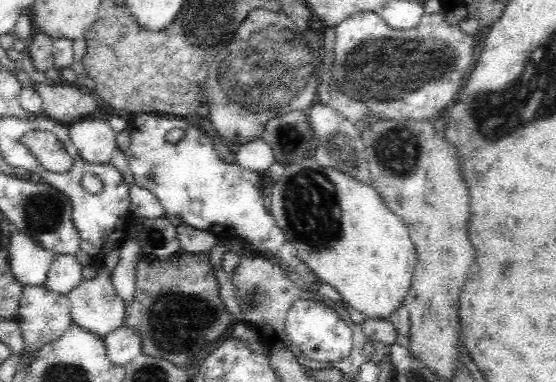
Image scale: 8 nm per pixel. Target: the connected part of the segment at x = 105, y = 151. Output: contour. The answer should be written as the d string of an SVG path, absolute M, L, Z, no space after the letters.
M84 117L68 125L70 140L89 163L105 163L115 158L117 133L109 121Z

